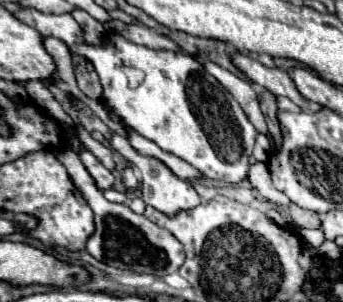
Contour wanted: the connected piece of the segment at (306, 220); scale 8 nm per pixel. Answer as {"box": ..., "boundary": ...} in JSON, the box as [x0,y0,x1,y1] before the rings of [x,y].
{"box":[289,204,321,228],"boundary":[[[289,204],[289,218],[295,226],[303,226],[303,228],[319,228],[321,226],[321,220],[315,212],[303,210],[295,204]]]}

